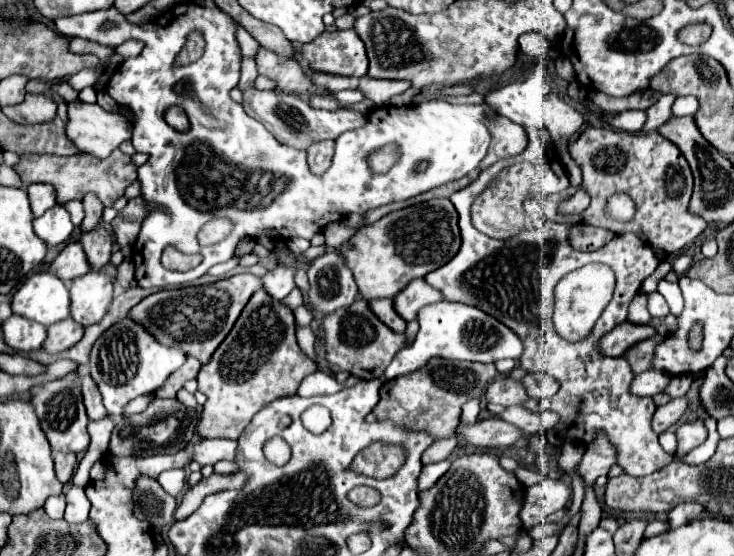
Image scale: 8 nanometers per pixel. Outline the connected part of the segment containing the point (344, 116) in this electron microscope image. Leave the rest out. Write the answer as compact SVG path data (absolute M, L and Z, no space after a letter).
M244 58L242 60L242 74L240 74L240 82L238 88L244 96L242 106L246 110L248 116L260 120L266 130L282 144L286 146L294 146L300 150L306 150L308 144L318 142L320 138L338 138L342 132L352 130L352 128L360 128L366 124L366 116L354 110L316 110L310 108L308 102L304 102L300 96L296 94L288 94L288 96L276 96L276 92L272 90L256 90L254 88L254 80L256 80L258 72L256 72L256 62L252 58Z

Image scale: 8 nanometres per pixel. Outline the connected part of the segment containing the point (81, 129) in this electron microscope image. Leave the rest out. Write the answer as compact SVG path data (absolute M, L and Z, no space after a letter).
M80 100L68 102L68 122L66 122L66 136L68 140L74 142L74 146L84 152L92 154L96 158L106 158L110 156L112 150L116 150L124 140L130 140L130 124L126 122L124 116L118 112L106 112L98 104L86 104Z

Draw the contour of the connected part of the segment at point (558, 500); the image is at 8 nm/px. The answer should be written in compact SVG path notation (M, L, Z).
M544 478L526 490L526 502L520 510L520 520L526 530L544 524L546 518L570 504L572 490L560 478Z

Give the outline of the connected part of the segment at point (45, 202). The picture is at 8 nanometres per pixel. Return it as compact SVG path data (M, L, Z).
M30 184L28 186L28 200L32 208L32 216L42 216L48 208L56 206L56 192L50 184Z

